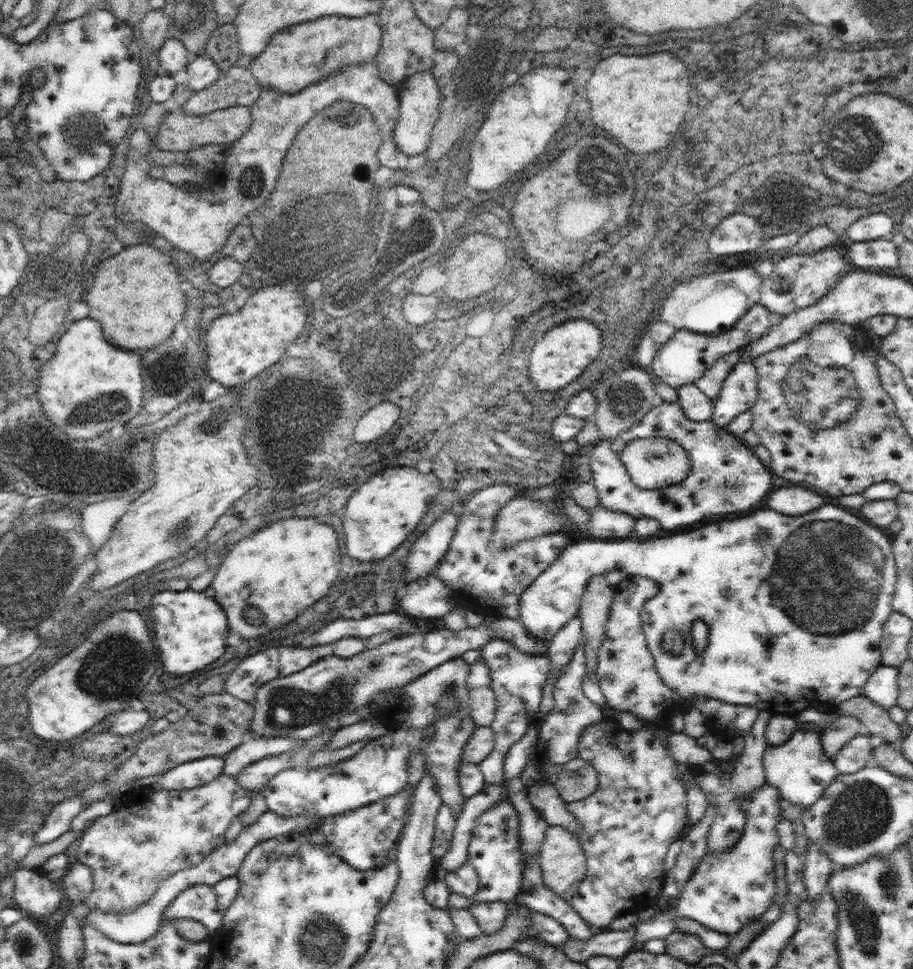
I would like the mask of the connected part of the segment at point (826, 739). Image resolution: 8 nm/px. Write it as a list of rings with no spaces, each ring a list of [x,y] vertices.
[[[841,715],[834,724],[821,733],[824,754],[830,759],[836,758],[836,754],[842,750],[844,745],[854,736],[865,731],[866,729],[854,716]]]

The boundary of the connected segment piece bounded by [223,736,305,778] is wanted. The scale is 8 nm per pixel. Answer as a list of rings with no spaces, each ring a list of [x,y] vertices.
[[[280,736],[278,738],[248,737],[240,746],[223,756],[223,774],[236,778],[250,764],[268,756],[288,755],[288,752],[297,750],[301,744],[305,744],[302,739],[280,738]]]

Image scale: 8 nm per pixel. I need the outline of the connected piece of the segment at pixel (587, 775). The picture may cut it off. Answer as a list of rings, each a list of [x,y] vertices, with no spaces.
[[[577,757],[564,764],[554,785],[562,800],[569,803],[590,796],[598,788],[599,776],[592,764]]]

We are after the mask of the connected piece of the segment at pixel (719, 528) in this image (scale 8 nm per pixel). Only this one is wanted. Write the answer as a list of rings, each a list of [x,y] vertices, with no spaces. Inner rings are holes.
[[[826,504],[826,506],[821,506],[820,508],[817,508],[816,510],[813,510],[812,512],[804,513],[802,516],[784,516],[784,514],[780,514],[780,512],[774,512],[774,510],[768,510],[767,506],[764,506],[766,510],[758,510],[758,512],[754,512],[754,514],[749,514],[748,516],[742,516],[742,517],[734,517],[734,518],[724,518],[724,522],[718,522],[718,524],[708,524],[708,526],[702,526],[702,528],[698,528],[698,530],[694,530],[694,532],[688,532],[688,534],[676,534],[676,536],[670,536],[670,538],[656,538],[656,540],[652,540],[652,538],[635,538],[634,540],[610,540],[610,542],[602,542],[602,540],[588,540],[588,542],[578,542],[578,544],[570,544],[567,545],[567,547],[559,554],[559,557],[556,558],[556,560],[548,567],[540,576],[536,577],[536,580],[532,581],[532,584],[526,588],[526,590],[522,593],[522,596],[520,597],[520,620],[523,622],[523,627],[526,628],[526,630],[537,639],[540,639],[541,641],[544,641],[546,644],[548,644],[549,640],[569,621],[572,620],[574,617],[577,616],[580,610],[581,605],[581,598],[583,595],[583,590],[587,587],[588,581],[597,574],[604,574],[606,575],[610,570],[622,570],[628,574],[628,576],[646,576],[652,580],[656,581],[656,584],[659,586],[658,594],[651,598],[650,601],[645,602],[644,606],[641,608],[640,614],[641,614],[641,621],[642,621],[642,628],[646,637],[647,647],[649,648],[649,651],[652,653],[653,659],[655,660],[655,667],[658,671],[658,675],[660,675],[660,678],[662,678],[662,681],[664,681],[664,684],[668,685],[669,688],[672,688],[672,691],[675,691],[678,693],[678,697],[683,702],[684,710],[690,708],[690,699],[692,697],[708,697],[716,700],[720,700],[721,702],[728,703],[734,703],[738,706],[741,706],[742,704],[746,704],[747,706],[756,706],[760,711],[767,711],[772,714],[772,717],[774,715],[786,715],[788,717],[794,717],[797,719],[799,714],[802,714],[804,711],[808,710],[818,710],[818,712],[822,713],[829,713],[831,711],[835,711],[836,706],[838,706],[840,703],[845,702],[845,700],[852,699],[854,697],[859,697],[860,695],[863,695],[864,688],[866,685],[866,681],[868,681],[868,678],[872,675],[872,673],[883,664],[881,661],[881,650],[880,650],[880,639],[883,635],[883,628],[886,624],[886,621],[889,619],[889,616],[891,615],[891,612],[893,611],[893,594],[895,593],[895,586],[897,583],[897,568],[895,565],[895,558],[894,553],[891,547],[891,541],[878,529],[878,526],[872,525],[868,520],[864,520],[857,512],[844,512],[842,508],[836,508],[836,506],[830,506],[830,504]],[[762,531],[766,531],[769,534],[769,539],[767,542],[759,542],[759,534]],[[701,620],[704,622],[706,626],[709,628],[709,639],[706,645],[706,648],[704,649],[704,652],[702,654],[698,654],[695,651],[694,645],[693,645],[693,636],[692,636],[692,625],[694,621]],[[667,632],[677,632],[682,633],[684,640],[685,640],[685,647],[683,648],[683,651],[680,654],[668,654],[663,648],[662,648],[662,639],[663,636]]]

